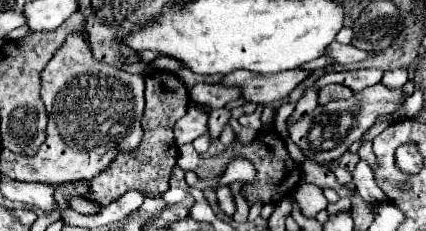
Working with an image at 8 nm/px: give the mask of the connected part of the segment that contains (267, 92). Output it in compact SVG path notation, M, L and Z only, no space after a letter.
M291 69L275 75L259 75L251 71L235 71L223 77L225 85L239 85L243 97L253 103L275 103L285 99L301 81L309 77L307 69Z

